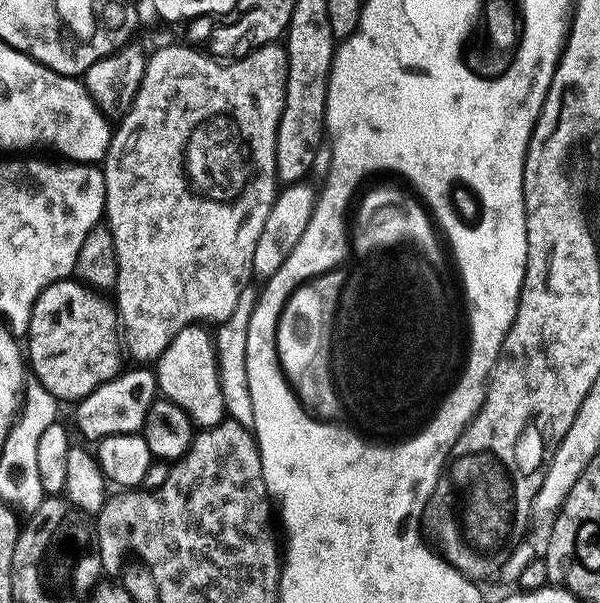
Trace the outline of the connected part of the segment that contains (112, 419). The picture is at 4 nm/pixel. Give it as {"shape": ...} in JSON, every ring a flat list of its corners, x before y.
{"shape":[[124,368,119,376,101,383,89,395,85,395,74,406,75,425,83,437,88,437,91,443,98,443,102,437,109,435,125,435,138,433,145,423,145,415,149,415,149,407,157,396,155,375,150,368]]}

